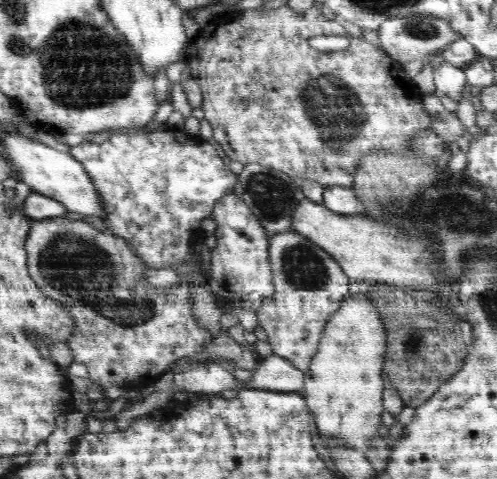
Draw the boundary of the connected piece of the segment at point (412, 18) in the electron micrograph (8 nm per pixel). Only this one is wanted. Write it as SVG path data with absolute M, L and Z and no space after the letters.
M420 14L391 17L377 32L384 52L402 65L408 61L424 62L429 55L439 54L448 44L462 38L460 33L452 30L447 21Z

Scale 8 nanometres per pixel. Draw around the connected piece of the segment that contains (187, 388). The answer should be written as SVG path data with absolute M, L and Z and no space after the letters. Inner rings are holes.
M214 362L207 366L198 364L187 367L173 376L175 386L182 392L203 392L207 395L217 395L226 390L242 391L244 384L239 384L231 372Z

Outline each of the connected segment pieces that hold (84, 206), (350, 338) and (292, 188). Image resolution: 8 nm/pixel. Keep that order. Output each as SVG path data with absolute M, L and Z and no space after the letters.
M8 136L4 142L3 155L14 165L14 175L18 182L26 183L32 187L32 192L44 196L54 197L62 203L66 210L79 212L88 216L99 216L106 214L102 205L102 197L94 185L94 181L88 177L82 163L76 161L66 152L58 152L36 139L36 142L22 138L22 136Z
M365 294L347 295L340 308L327 320L319 349L310 368L305 373L302 395L307 408L314 416L318 433L325 438L325 445L348 445L362 453L367 451L371 440L378 435L383 411L383 364L386 354L386 327L376 303Z
M250 162L245 164L243 171L237 175L237 181L242 186L243 193L241 196L249 203L252 214L270 237L290 229L292 212L296 210L296 206L300 202L307 199L295 178L260 163Z

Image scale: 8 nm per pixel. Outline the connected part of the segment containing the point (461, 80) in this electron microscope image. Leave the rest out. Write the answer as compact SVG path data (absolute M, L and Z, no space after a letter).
M439 61L435 64L434 70L433 78L436 93L446 95L450 100L459 103L464 98L464 87L469 84L464 68Z

